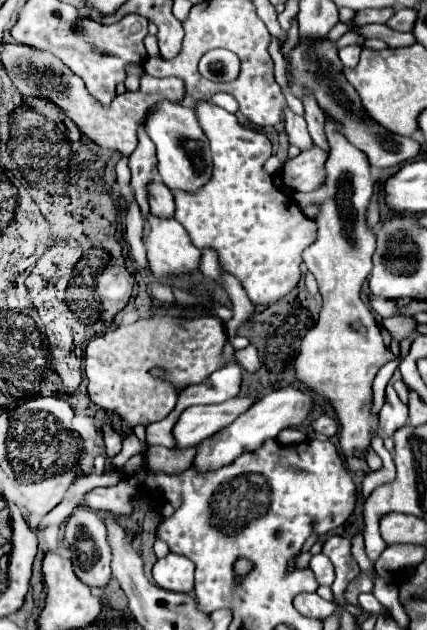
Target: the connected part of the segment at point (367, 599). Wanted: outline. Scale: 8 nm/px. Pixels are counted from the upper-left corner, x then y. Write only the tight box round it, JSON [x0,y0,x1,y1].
[358,594,384,614]

